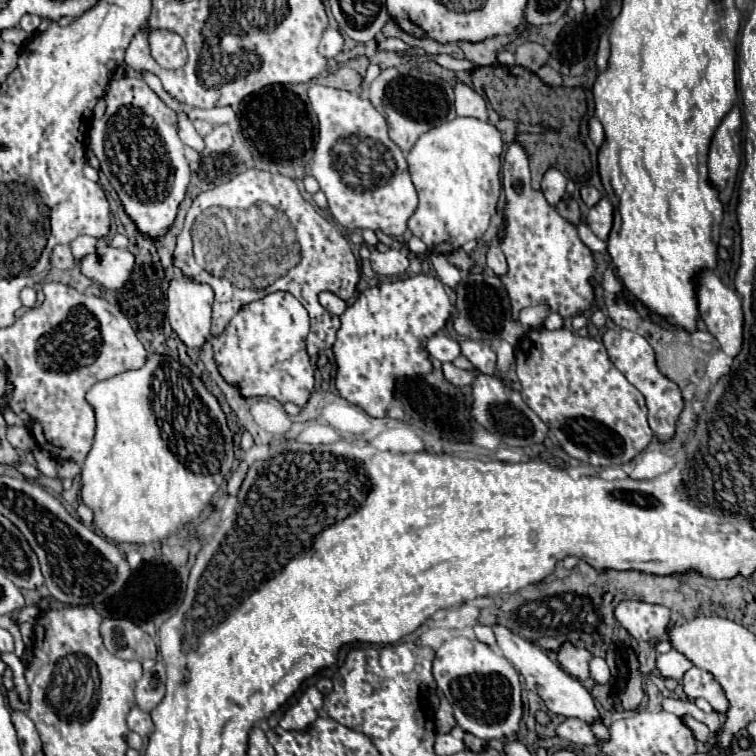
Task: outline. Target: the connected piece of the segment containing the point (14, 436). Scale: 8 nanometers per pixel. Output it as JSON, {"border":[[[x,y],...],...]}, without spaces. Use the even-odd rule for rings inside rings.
{"border":[[[8,427],[8,443],[20,451],[30,451],[34,447],[34,439],[28,427]]]}

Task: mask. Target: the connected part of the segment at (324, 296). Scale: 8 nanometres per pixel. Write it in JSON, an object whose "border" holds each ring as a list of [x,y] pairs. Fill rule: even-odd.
{"border":[[[330,291],[320,293],[320,305],[324,309],[328,309],[330,313],[334,313],[334,315],[342,315],[344,309],[346,309],[346,303],[340,297],[336,297],[334,293],[330,293]]]}

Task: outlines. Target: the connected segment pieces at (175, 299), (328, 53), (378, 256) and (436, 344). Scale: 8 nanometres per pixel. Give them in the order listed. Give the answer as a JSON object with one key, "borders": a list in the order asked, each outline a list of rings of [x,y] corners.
{"borders":[[[[188,275],[172,279],[168,293],[168,321],[178,337],[192,349],[200,349],[210,337],[214,291],[208,283],[196,283]]],[[[328,27],[328,29],[324,31],[324,35],[322,35],[320,45],[318,45],[318,53],[320,53],[322,57],[326,57],[326,59],[334,59],[334,57],[342,51],[342,45],[344,45],[344,41],[342,41],[340,31]]],[[[388,249],[386,253],[374,251],[370,261],[372,261],[372,269],[380,275],[402,275],[410,265],[408,255],[396,249]]],[[[436,333],[428,339],[428,345],[426,345],[426,351],[436,357],[438,361],[454,361],[458,355],[460,355],[460,347],[454,339],[442,335],[442,333]]]]}

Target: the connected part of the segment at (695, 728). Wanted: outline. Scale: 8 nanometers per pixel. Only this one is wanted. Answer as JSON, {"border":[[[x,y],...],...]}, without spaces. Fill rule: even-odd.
{"border":[[[685,715],[684,717],[682,717],[682,720],[694,733],[694,736],[696,737],[697,740],[706,742],[709,739],[710,731],[704,723],[688,715]]]}

